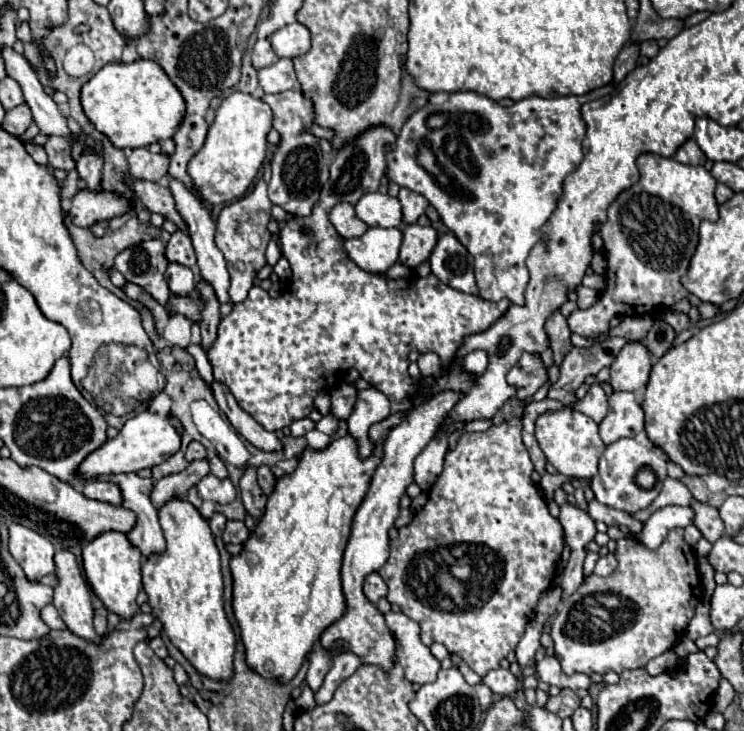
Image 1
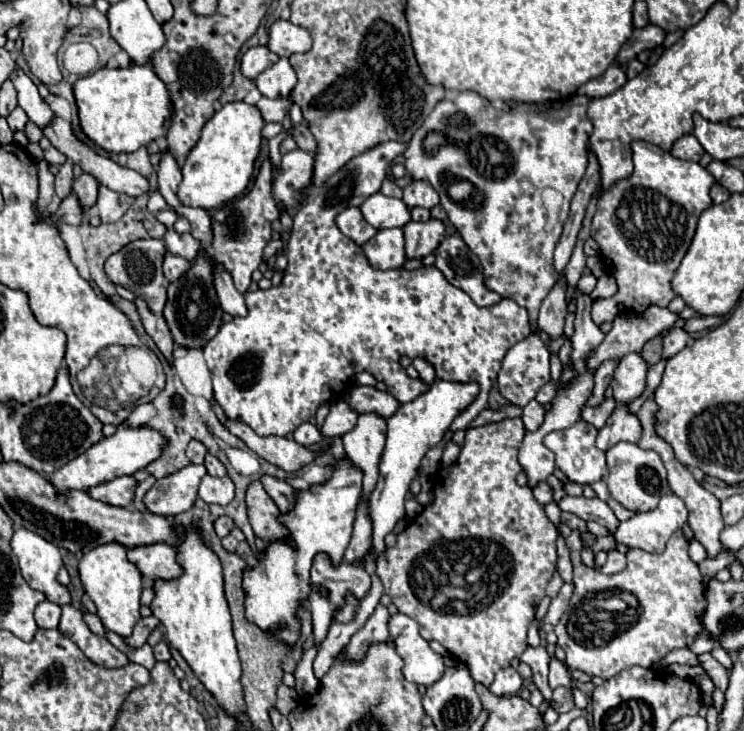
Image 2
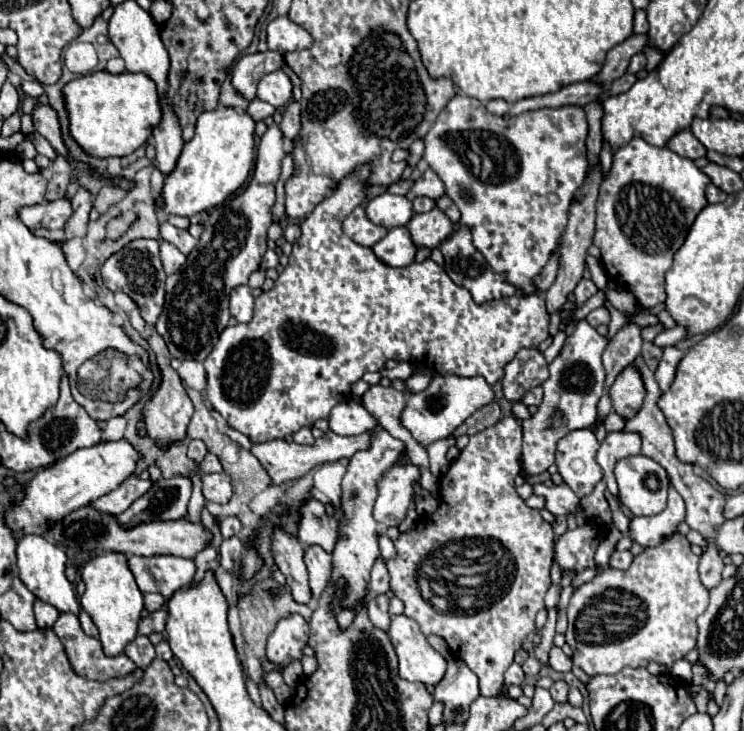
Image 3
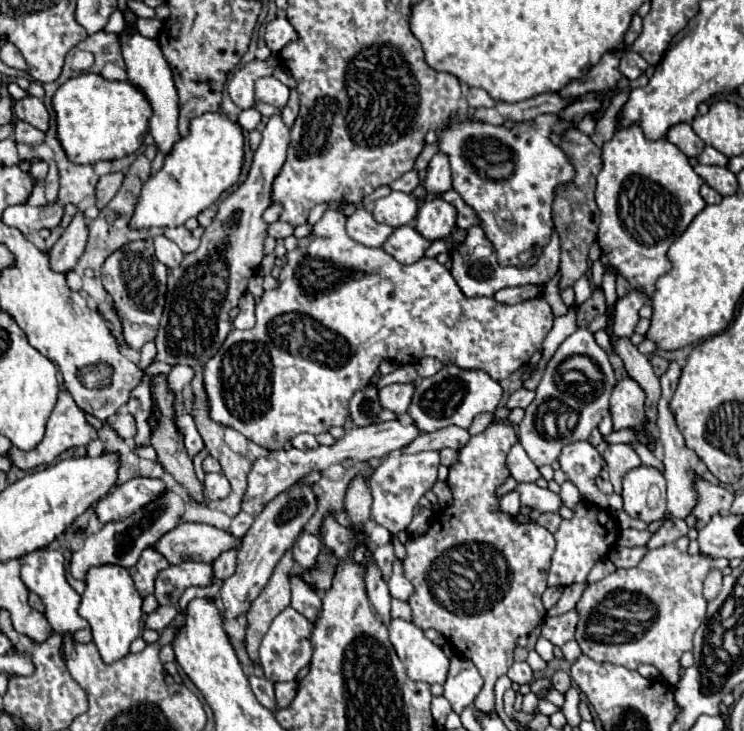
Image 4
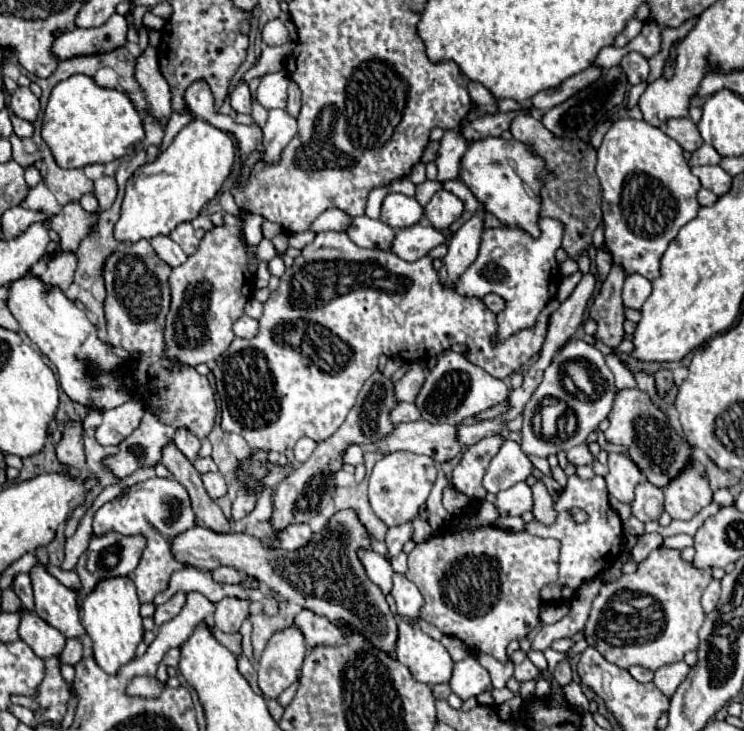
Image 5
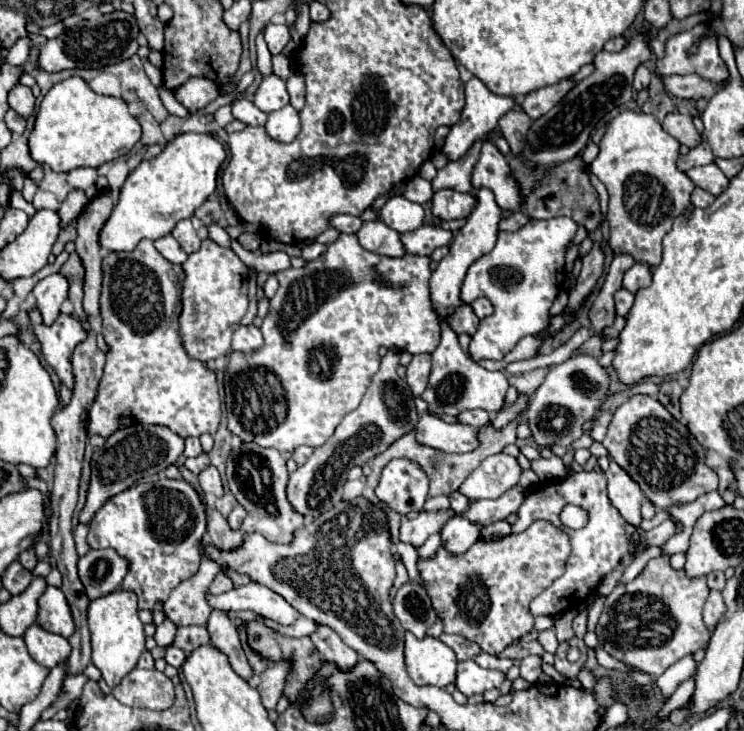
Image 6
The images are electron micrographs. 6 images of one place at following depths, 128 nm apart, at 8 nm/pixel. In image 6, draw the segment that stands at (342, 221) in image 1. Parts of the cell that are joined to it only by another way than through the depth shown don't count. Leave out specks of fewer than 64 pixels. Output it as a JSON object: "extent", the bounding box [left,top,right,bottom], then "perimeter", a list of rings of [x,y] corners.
{"extent":[356,220,406,258],"perimeter":[[[380,220],[364,222],[364,226],[358,230],[356,236],[358,236],[360,244],[374,254],[382,254],[388,258],[400,258],[406,254],[404,244],[400,240],[400,234],[392,228],[388,228]]]}

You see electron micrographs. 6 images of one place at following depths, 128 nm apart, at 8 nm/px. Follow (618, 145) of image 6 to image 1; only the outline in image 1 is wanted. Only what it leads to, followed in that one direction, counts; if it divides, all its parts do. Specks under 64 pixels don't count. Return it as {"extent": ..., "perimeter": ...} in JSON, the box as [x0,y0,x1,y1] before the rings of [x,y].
{"extent":[568,154,718,336],"perimeter":[[[640,154],[638,160],[640,180],[618,194],[618,198],[608,206],[608,218],[604,224],[598,224],[596,234],[604,240],[604,256],[608,262],[606,268],[606,288],[600,294],[598,302],[588,310],[574,310],[568,318],[572,332],[580,336],[598,336],[604,334],[610,326],[612,316],[644,316],[658,314],[664,308],[684,300],[688,290],[680,284],[680,278],[688,270],[690,258],[698,244],[698,226],[702,220],[718,218],[718,204],[714,198],[716,180],[704,166],[680,164],[674,158],[664,158],[658,154]]]}

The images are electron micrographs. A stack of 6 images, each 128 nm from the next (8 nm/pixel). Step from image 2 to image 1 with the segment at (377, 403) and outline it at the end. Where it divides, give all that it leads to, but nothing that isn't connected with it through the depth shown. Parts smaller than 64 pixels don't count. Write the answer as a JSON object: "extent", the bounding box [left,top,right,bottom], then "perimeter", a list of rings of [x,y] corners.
{"extent":[332,384,358,420],"perimeter":[[[342,384],[340,388],[332,390],[332,414],[336,418],[342,418],[346,420],[356,404],[356,398],[358,398],[358,390],[350,384]]]}

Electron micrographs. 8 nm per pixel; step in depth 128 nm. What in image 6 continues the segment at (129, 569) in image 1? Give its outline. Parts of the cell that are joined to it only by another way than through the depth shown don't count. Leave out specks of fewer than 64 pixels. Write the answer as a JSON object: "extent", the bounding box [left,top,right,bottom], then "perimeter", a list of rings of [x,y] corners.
{"extent":[88,590,144,688],"perimeter":[[[116,590],[108,596],[92,600],[88,606],[88,626],[92,632],[92,664],[102,672],[104,682],[114,688],[120,680],[136,668],[144,652],[144,624],[138,618],[136,594]]]}

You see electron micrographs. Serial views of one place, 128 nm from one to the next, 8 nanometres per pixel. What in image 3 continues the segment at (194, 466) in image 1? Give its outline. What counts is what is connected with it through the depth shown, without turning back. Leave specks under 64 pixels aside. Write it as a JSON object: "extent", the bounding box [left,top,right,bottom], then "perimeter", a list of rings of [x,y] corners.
{"extent":[116,476,192,528],"perimeter":[[[176,476],[170,480],[154,482],[154,486],[140,496],[128,510],[116,516],[118,524],[122,528],[134,528],[144,522],[152,520],[180,520],[186,516],[188,500],[192,494],[192,482],[190,478]]]}

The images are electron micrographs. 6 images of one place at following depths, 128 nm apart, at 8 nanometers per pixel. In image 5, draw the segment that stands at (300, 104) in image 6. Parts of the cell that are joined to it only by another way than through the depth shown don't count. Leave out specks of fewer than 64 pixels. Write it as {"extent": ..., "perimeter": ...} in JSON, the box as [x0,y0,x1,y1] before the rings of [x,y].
{"extent":[286,82,300,118],"perimeter":[[[290,82],[290,86],[288,86],[288,108],[286,108],[286,112],[294,118],[300,112],[300,88],[296,82]]]}

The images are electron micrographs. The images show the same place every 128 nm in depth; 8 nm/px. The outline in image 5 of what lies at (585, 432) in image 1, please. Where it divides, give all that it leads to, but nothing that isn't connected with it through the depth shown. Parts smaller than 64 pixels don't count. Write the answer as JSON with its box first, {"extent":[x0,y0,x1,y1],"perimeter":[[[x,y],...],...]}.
{"extent":[568,444,594,466],"perimeter":[[[580,444],[580,446],[572,448],[572,450],[568,450],[568,462],[574,464],[574,466],[582,466],[582,464],[592,464],[594,458],[592,458],[588,446]]]}

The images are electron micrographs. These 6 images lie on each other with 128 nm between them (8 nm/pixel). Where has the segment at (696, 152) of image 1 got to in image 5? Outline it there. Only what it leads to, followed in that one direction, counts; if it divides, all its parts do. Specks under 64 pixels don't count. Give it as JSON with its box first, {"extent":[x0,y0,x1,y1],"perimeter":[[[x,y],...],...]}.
{"extent":[666,118,702,152],"perimeter":[[[672,118],[666,122],[666,134],[674,138],[684,150],[694,152],[702,146],[702,136],[690,118]]]}

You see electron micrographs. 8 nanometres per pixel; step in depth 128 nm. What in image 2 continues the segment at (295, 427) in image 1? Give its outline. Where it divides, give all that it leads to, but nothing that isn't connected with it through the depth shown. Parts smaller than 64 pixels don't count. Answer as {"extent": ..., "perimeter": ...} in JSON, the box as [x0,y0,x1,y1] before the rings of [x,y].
{"extent":[294,422,322,446],"perimeter":[[[304,422],[304,424],[300,424],[300,426],[296,428],[294,440],[296,440],[298,444],[302,444],[302,446],[312,446],[312,444],[318,444],[318,442],[322,440],[322,434],[318,432],[318,428],[316,428],[314,424]]]}

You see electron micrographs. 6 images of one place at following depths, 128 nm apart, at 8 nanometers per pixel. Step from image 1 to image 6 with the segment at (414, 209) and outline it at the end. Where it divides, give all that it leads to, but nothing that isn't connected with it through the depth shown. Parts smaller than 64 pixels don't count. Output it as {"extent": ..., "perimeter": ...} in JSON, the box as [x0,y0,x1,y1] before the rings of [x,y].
{"extent":[444,78,516,160],"perimeter":[[[470,78],[466,82],[466,106],[464,106],[464,112],[462,112],[462,118],[458,120],[458,124],[454,124],[450,128],[450,134],[446,138],[446,146],[444,146],[444,154],[450,158],[450,160],[458,160],[460,156],[464,156],[468,152],[468,148],[484,138],[490,130],[494,130],[498,126],[498,120],[508,112],[512,110],[512,106],[516,104],[516,98],[512,96],[498,96],[494,92],[490,92],[478,78]]]}

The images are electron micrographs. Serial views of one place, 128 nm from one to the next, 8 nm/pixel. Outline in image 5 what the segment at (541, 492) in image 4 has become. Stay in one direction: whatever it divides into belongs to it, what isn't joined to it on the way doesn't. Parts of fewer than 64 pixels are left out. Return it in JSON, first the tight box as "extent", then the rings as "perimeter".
{"extent":[494,482,532,516],"perimeter":[[[526,482],[514,484],[512,488],[500,492],[494,500],[494,506],[500,516],[520,516],[532,510],[532,492]]]}

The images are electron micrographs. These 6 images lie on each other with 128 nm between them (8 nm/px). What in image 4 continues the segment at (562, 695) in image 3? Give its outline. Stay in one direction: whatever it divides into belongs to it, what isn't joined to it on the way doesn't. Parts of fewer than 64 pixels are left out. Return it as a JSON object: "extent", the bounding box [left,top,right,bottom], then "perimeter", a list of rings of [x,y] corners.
{"extent":[550,670,572,692],"perimeter":[[[558,670],[558,672],[554,672],[554,676],[550,678],[550,682],[552,682],[552,686],[558,690],[558,692],[566,692],[570,686],[572,686],[572,680],[570,680],[570,674],[566,674],[564,670]]]}

